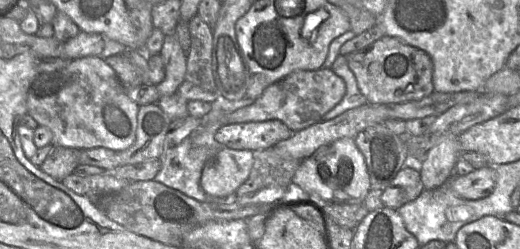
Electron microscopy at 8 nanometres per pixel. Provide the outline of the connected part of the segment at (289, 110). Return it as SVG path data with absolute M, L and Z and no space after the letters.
M321 68L318 70L297 70L283 79L270 84L256 98L252 104L239 108L222 116L222 125L246 122L262 122L267 120L279 120L283 122L289 129L295 132L301 131L322 121L323 116L333 109L345 96L346 85L342 78L337 76L331 69Z

